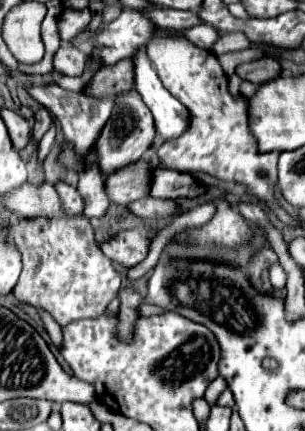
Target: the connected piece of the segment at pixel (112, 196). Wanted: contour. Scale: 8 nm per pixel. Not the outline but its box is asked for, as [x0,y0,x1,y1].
[104,161,152,207]

